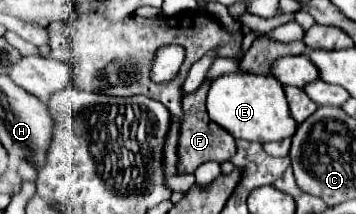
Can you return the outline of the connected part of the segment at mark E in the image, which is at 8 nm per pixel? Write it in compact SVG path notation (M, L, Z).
M241 70L221 74L217 80L213 80L207 94L207 114L215 124L225 128L235 138L261 144L289 138L291 134L295 134L297 128L295 120L289 114L281 82L273 76L249 74Z

